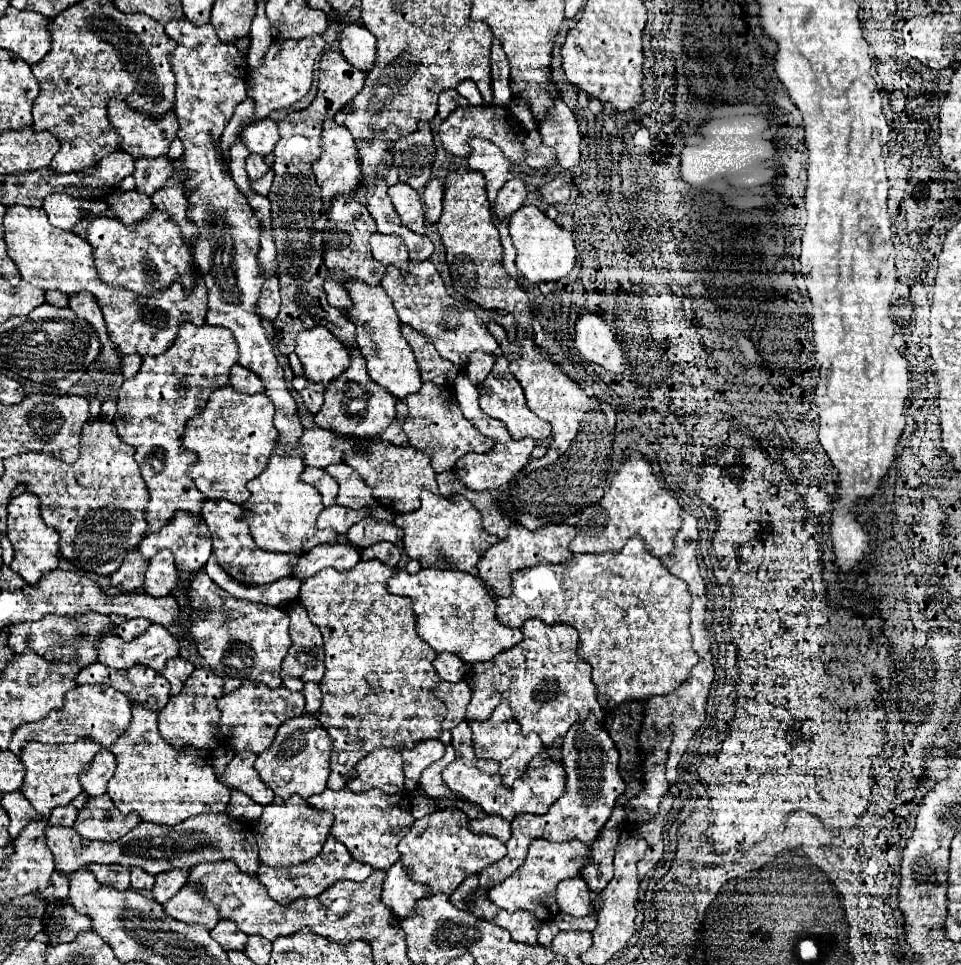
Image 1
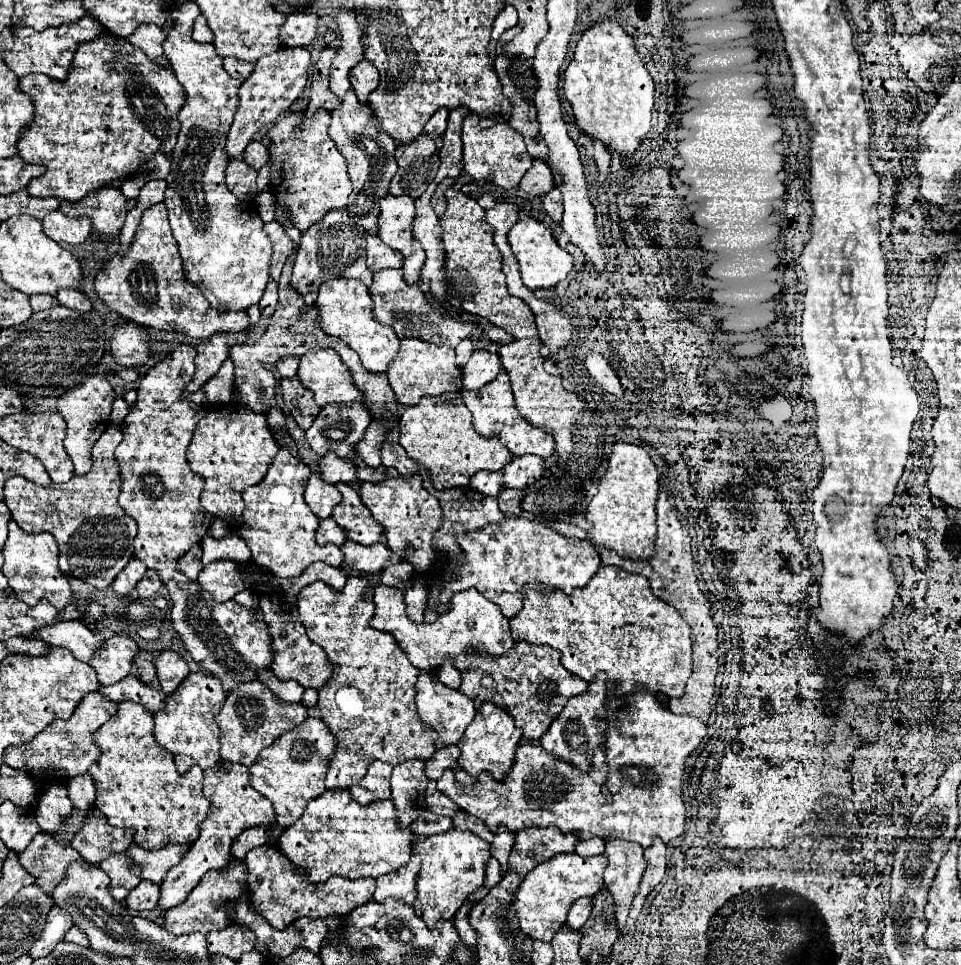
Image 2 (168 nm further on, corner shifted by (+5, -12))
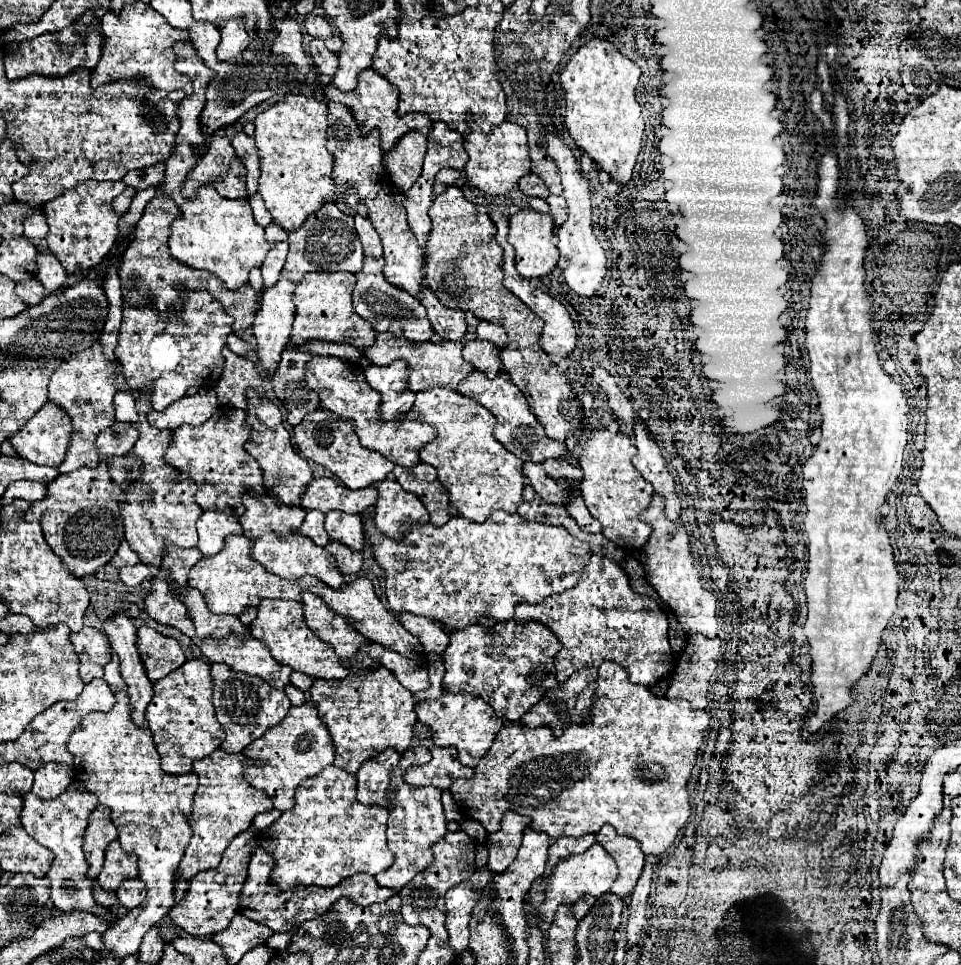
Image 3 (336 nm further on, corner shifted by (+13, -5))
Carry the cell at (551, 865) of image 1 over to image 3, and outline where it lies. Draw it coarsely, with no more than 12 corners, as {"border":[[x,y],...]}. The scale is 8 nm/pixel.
{"border":[[600,845],[560,861],[538,915],[610,893],[618,869]]}

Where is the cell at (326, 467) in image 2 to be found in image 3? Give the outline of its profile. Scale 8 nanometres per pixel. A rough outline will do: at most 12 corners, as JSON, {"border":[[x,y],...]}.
{"border":[[408,363],[368,365],[364,377],[382,395],[380,415],[390,421],[412,409]]}

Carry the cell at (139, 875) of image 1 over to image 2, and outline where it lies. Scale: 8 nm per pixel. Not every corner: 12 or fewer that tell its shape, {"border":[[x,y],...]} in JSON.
{"border":[[142,880],[126,898],[126,908],[152,910],[158,884]]}

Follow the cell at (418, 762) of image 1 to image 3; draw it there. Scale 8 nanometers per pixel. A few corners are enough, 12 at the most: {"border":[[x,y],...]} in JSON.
{"border":[[396,767],[388,847],[374,879],[402,889],[448,833],[440,789],[412,787]]}

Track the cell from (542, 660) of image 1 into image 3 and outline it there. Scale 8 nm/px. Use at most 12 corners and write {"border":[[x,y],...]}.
{"border":[[540,621],[450,633],[444,689],[516,723],[558,685]]}

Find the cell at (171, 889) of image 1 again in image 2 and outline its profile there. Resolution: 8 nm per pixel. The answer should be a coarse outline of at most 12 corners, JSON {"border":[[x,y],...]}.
{"border":[[244,764],[204,770],[212,802],[200,836],[160,884],[158,908],[186,900],[208,870],[228,864],[232,840],[274,822]]}

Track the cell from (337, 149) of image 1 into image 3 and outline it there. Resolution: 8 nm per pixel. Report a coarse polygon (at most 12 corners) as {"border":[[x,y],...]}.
{"border":[[326,103],[256,115],[258,193],[298,229],[334,201]]}

